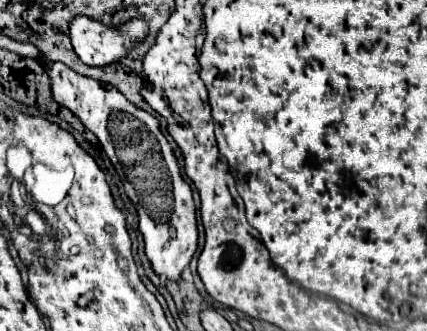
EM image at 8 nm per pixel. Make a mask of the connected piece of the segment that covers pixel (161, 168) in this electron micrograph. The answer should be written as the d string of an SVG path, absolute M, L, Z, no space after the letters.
M50 63L50 69L46 69L50 81L52 81L52 97L58 105L70 109L88 131L92 131L96 135L96 139L100 141L104 153L108 155L108 159L112 161L116 173L120 175L120 181L124 185L126 195L130 197L130 201L134 203L136 211L138 211L138 229L144 237L146 243L146 255L152 263L152 269L156 275L172 279L172 281L180 281L182 279L182 271L190 265L196 249L198 249L198 229L196 229L196 207L192 201L192 189L190 185L182 179L176 157L172 153L170 143L166 141L166 137L160 131L160 123L156 117L152 117L150 113L134 107L120 91L116 91L114 87L102 85L94 79L82 77L76 71L72 71L70 67L64 67L64 63Z

